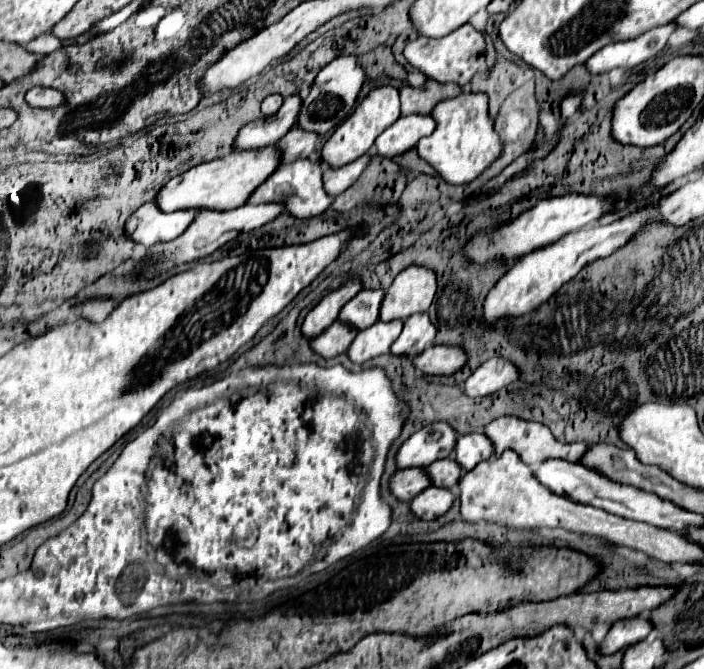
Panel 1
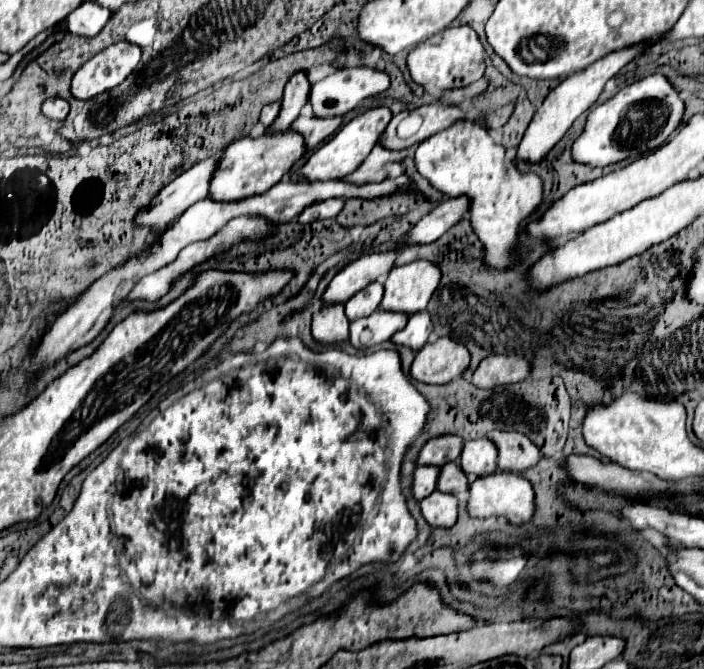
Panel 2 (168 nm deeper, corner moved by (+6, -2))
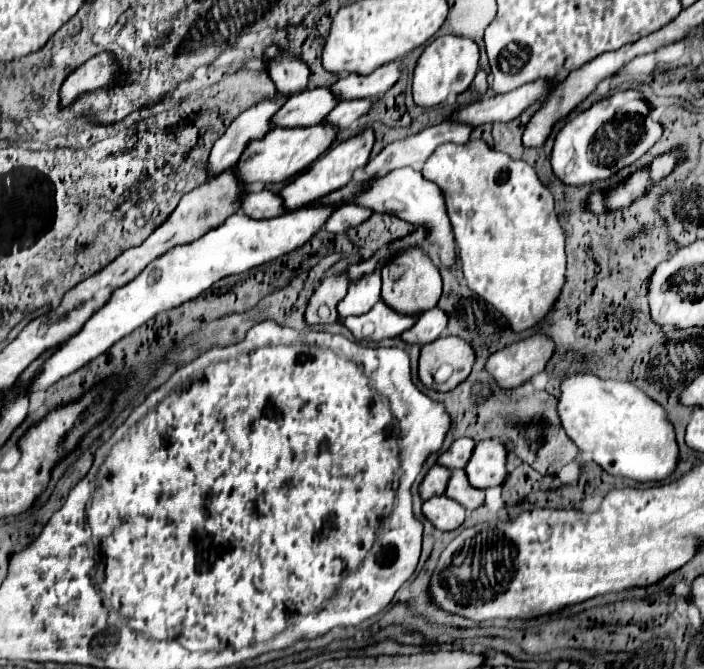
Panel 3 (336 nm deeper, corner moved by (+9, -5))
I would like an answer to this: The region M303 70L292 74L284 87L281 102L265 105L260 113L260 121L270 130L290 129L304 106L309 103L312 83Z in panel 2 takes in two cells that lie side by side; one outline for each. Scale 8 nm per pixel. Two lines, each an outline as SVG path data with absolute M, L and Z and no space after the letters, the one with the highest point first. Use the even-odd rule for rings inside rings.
M303 70L292 74L284 87L281 101L281 110L278 120L275 120L270 130L290 129L293 121L296 121L304 106L309 103L312 83L307 79L306 72Z
M281 102L270 103L265 105L260 113L260 121L269 129L278 120L279 112L281 110Z

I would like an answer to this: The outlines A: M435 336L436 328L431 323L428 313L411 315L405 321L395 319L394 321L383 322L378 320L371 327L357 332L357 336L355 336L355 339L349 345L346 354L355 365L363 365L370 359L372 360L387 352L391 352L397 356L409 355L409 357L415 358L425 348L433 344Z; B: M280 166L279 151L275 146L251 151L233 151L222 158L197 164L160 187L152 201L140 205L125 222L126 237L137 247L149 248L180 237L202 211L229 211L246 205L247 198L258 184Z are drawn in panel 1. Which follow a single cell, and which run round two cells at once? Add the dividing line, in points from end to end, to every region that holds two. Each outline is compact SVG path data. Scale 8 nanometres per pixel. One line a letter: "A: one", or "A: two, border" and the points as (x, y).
A: two, border (404, 321), (398, 337), (390, 345), (390, 351)
B: two, border (154, 200), (156, 206), (164, 212), (192, 209), (196, 213)

